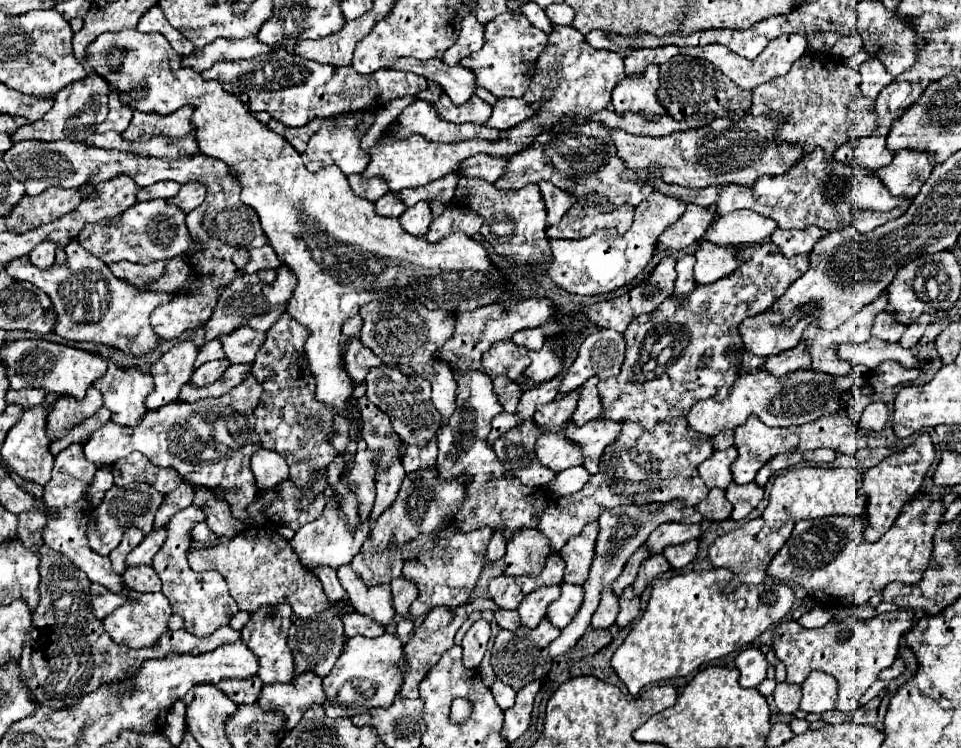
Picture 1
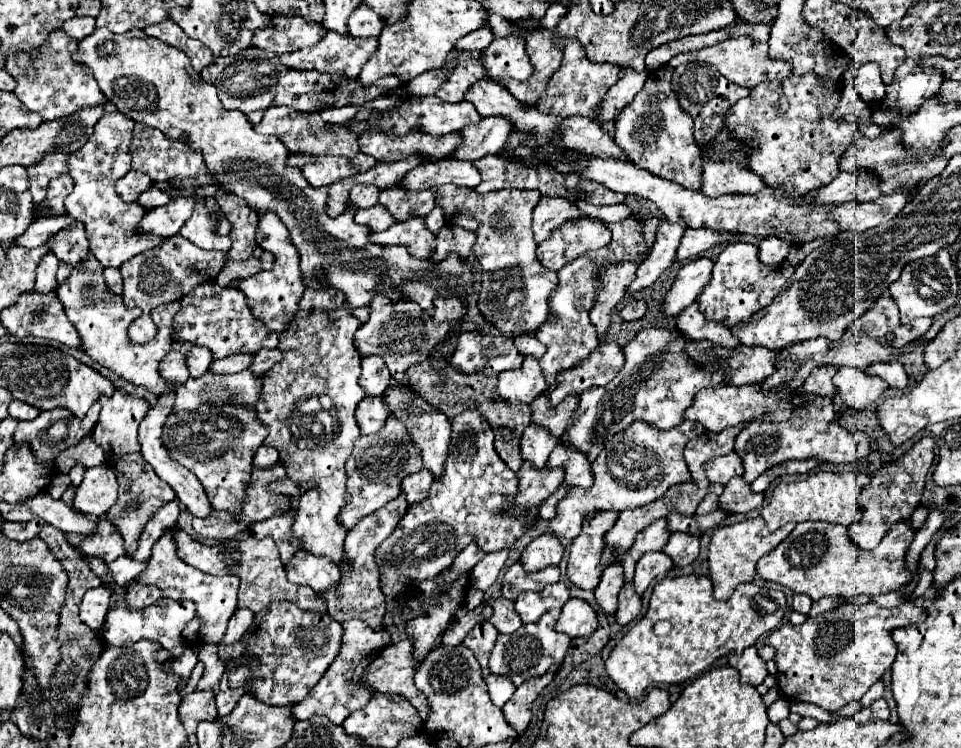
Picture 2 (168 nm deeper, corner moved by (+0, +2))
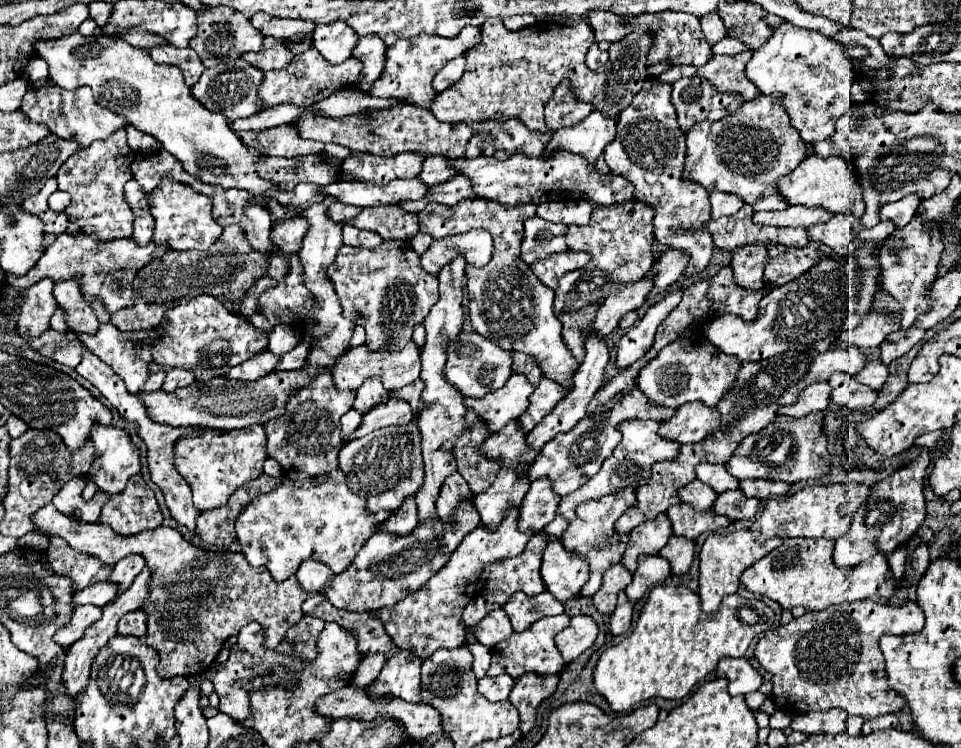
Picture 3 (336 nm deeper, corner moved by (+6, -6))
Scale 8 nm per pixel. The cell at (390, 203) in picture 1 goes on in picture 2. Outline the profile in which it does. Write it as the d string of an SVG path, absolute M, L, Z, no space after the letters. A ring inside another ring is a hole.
M376 203L374 207L358 209L356 211L356 223L368 225L374 231L384 231L394 223L394 219L392 219L392 213L388 213L388 209L384 209L384 205Z

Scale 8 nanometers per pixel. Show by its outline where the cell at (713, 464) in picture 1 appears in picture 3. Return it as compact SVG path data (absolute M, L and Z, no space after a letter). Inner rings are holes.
M700 463L696 467L696 477L712 487L716 493L728 491L728 489L738 489L738 479L732 477L724 465L710 465L710 463Z

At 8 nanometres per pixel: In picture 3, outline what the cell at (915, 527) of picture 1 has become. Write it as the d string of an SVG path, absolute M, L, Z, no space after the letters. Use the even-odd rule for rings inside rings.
M784 539L778 549L746 569L746 573L742 573L740 577L740 583L752 593L766 595L768 599L780 603L782 609L804 607L808 611L822 611L846 601L874 599L876 595L894 595L894 579L882 553L878 557L870 557L870 561L864 561L862 565L838 569L832 561L832 549L834 541L830 539Z

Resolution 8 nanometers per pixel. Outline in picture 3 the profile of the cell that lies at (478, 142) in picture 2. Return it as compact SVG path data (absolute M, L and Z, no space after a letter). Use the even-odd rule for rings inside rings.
M426 157L418 179L420 179L424 185L428 185L428 187L448 181L448 179L454 177L456 173L454 173L454 169L446 169L446 161L448 161L448 159L444 159L444 157Z

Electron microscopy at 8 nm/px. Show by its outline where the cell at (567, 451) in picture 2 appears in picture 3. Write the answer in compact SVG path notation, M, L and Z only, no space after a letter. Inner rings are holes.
M546 479L534 481L520 505L518 529L540 533L544 529L544 525L556 517L558 501L560 501L560 497L554 497L554 493L550 489L550 481L546 481Z

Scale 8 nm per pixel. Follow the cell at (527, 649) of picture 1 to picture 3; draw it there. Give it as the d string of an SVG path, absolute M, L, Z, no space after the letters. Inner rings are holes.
M566 613L556 615L556 617L544 617L538 619L530 629L522 631L522 633L512 633L506 641L498 643L492 651L492 663L488 669L490 677L496 677L500 673L508 673L510 677L518 679L524 673L538 673L538 675L552 675L552 673L560 673L564 667L564 659L554 643L554 635L564 631L570 625L570 617Z

